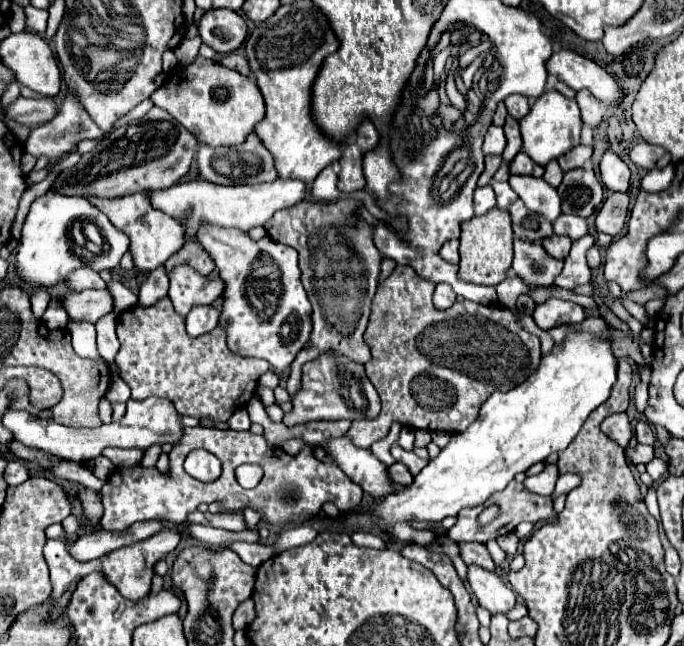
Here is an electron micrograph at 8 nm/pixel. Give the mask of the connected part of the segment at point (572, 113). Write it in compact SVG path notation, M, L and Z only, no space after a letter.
M548 91L540 95L532 105L530 113L520 119L520 133L522 133L522 151L538 165L546 165L572 147L580 143L580 129L582 129L582 119L580 119L580 109L574 99L566 99L558 91Z

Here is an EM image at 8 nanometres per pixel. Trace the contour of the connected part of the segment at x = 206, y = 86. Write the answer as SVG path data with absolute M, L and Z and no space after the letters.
M196 57L184 69L176 71L178 79L156 89L150 99L156 107L168 111L180 125L184 125L200 143L212 147L238 145L254 131L254 125L264 117L264 99L254 79L220 65L214 59Z

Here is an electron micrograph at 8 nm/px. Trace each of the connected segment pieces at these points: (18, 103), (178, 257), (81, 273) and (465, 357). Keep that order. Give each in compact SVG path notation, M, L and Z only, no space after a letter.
M18 97L14 103L6 107L6 117L14 119L26 127L42 125L56 115L56 105L52 99L24 99Z
M186 243L176 255L172 255L168 259L168 263L164 265L166 267L166 273L170 273L178 265L188 265L194 271L198 271L200 275L210 275L214 271L214 263L212 263L210 255L206 255L202 251L200 243Z
M80 267L78 271L70 273L66 283L70 285L70 289L74 291L82 291L82 289L104 289L106 283L100 279L100 275L96 271L92 271L90 267Z
M398 265L376 291L370 323L364 333L364 339L372 351L372 359L364 365L364 369L382 399L382 411L374 421L354 421L350 425L348 437L356 447L368 449L372 443L384 439L390 423L394 421L414 429L462 433L470 423L476 421L480 407L494 391L506 393L522 385L522 381L526 381L540 365L540 339L524 331L506 307L486 307L474 301L462 301L446 311L438 311L432 305L435 286L430 279L422 279L412 267Z

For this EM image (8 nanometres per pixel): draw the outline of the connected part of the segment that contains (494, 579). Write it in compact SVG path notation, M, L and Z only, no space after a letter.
M468 567L468 583L478 599L478 605L490 611L490 615L506 615L516 605L516 595L504 585L504 581L482 567Z

